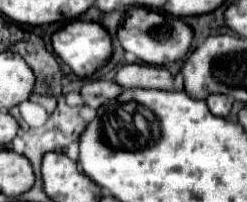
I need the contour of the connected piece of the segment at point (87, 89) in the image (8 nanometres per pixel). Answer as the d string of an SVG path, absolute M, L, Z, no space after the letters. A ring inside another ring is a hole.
M89 81L81 87L81 97L87 107L97 109L101 103L115 99L123 89L113 81Z

